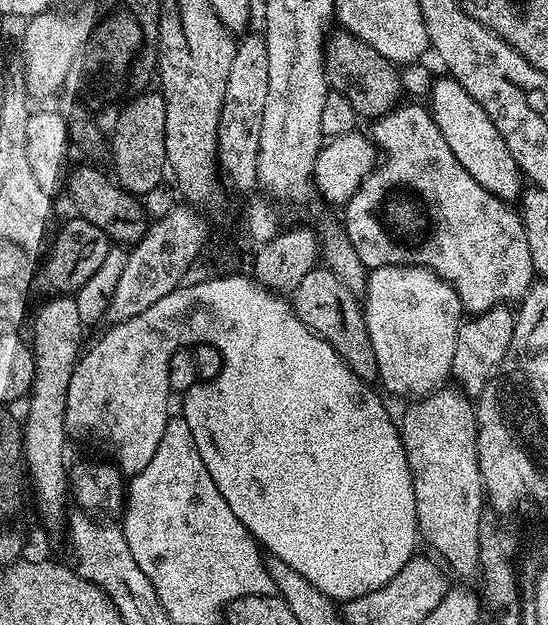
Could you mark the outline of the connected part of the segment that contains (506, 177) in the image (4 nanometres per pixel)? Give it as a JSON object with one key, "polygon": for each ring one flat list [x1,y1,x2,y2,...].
{"polygon":[[442,77,432,81,429,109,431,117,439,125,441,136,445,136,445,144,449,144,449,152,457,156,461,168,465,168,465,172,485,188,485,192,505,203,514,203,514,198,516,201,525,189,525,178,513,160,513,152,509,152,509,144,505,144,501,132,497,132,497,124,489,120,489,112,485,112,485,108,481,108,481,104,477,104,477,100,473,100,473,96,469,96,455,78]]}

